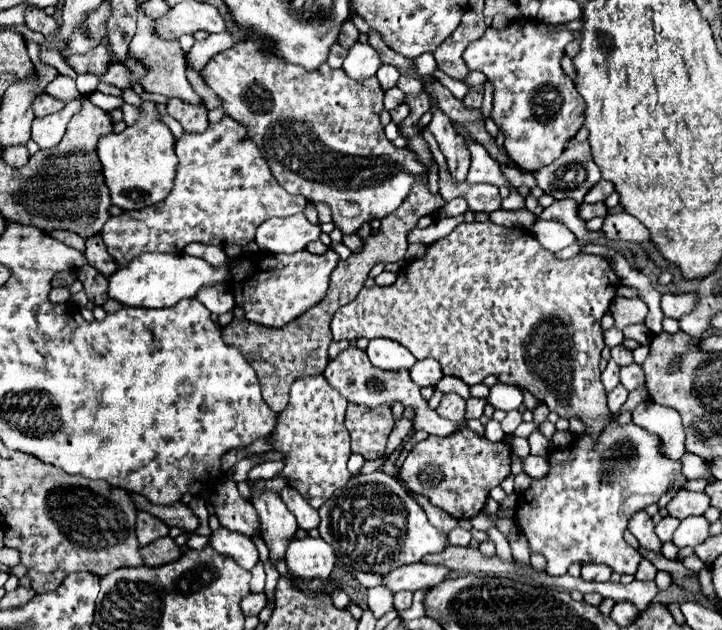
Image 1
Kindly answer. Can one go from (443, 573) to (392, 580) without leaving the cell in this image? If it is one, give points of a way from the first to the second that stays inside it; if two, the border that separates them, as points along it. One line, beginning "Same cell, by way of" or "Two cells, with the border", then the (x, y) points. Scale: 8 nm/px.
Same cell, by way of (430, 576), (401, 584)

